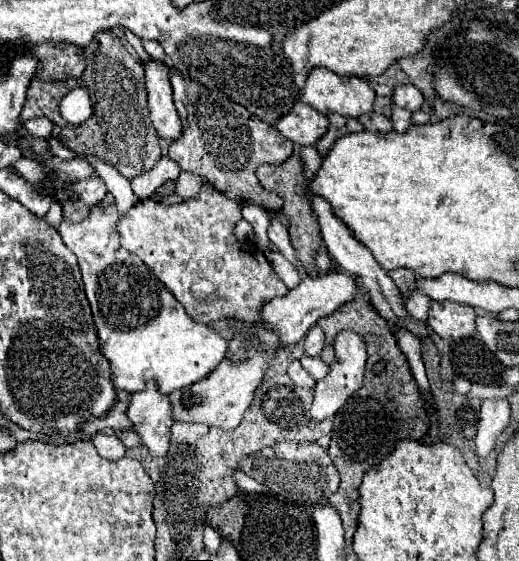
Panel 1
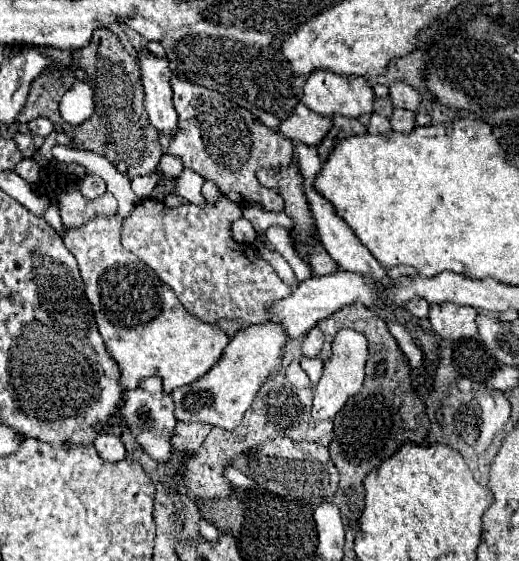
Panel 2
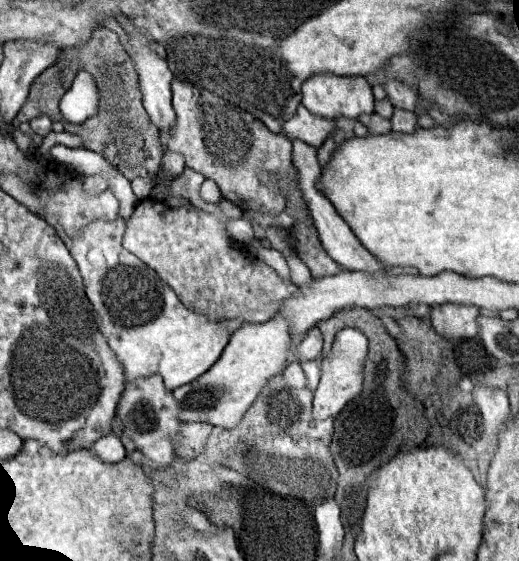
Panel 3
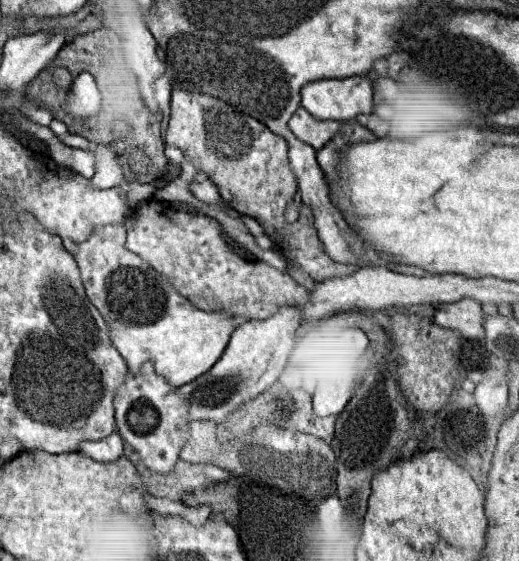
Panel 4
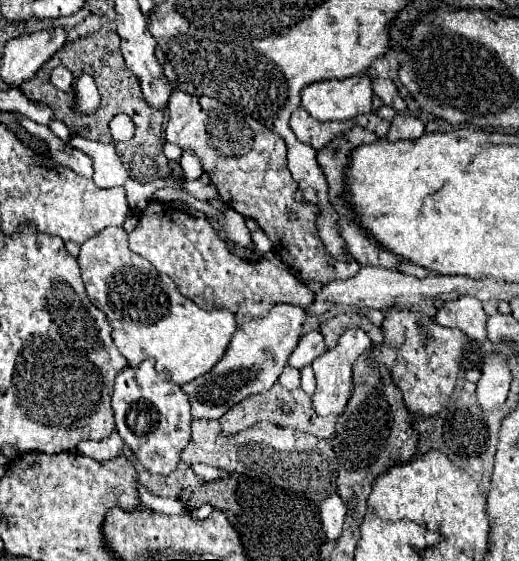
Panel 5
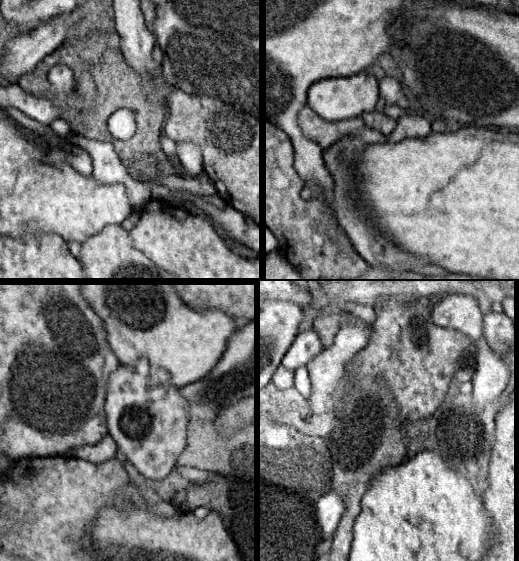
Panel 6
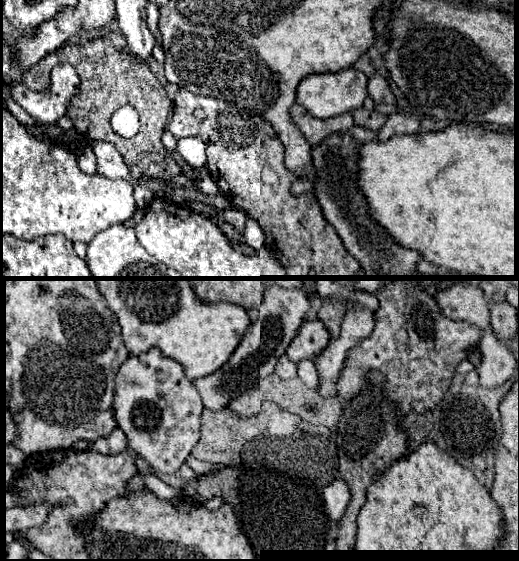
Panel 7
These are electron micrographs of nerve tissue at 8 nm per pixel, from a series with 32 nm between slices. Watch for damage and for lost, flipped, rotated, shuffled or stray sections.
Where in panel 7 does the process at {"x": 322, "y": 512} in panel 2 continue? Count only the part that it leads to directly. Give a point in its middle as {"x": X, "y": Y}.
{"x": 336, "y": 496}

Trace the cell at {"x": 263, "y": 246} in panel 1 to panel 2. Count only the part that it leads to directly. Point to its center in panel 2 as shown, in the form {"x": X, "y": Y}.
{"x": 261, "y": 221}

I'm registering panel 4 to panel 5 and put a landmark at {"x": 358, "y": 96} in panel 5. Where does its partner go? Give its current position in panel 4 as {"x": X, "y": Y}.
{"x": 358, "y": 96}

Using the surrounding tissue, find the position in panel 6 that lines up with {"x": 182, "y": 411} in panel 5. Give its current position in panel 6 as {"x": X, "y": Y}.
{"x": 176, "y": 415}

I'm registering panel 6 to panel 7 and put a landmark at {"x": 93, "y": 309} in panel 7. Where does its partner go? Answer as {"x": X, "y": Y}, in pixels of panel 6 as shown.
{"x": 81, "y": 316}

